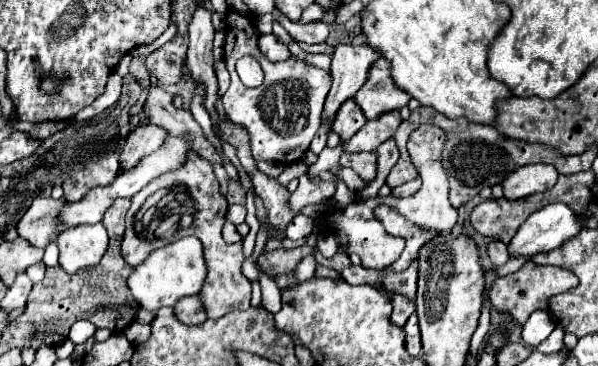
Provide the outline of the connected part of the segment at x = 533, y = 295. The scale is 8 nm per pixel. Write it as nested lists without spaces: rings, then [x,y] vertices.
[[[526,261],[516,273],[506,275],[506,277],[498,277],[492,287],[490,287],[490,301],[494,305],[496,311],[508,315],[516,325],[524,325],[530,317],[530,313],[542,309],[548,311],[548,301],[550,297],[570,291],[578,285],[578,277],[562,267],[542,267],[536,265],[532,261]]]

